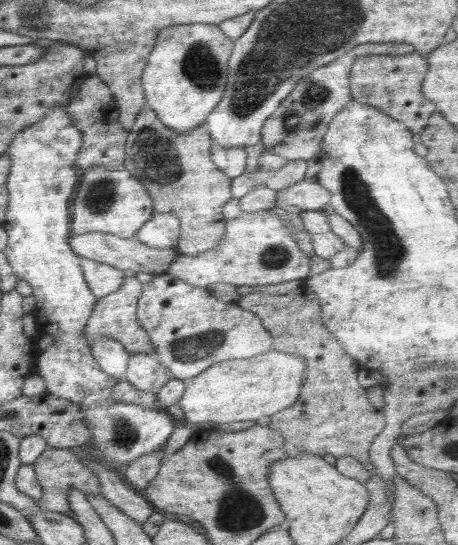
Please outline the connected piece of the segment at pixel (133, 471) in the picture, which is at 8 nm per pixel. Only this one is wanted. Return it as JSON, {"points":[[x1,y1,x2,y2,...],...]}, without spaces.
{"points":[[163,443,158,450,142,454,140,458,128,463,121,470,124,480,132,485,138,492,144,493,148,483,150,483,159,472,162,464,163,450,166,443]]}

